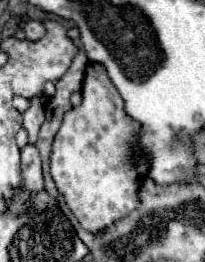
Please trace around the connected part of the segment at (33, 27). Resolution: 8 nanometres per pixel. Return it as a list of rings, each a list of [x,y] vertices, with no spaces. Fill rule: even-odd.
[[[28,21],[26,27],[24,27],[24,33],[26,33],[28,41],[38,41],[46,33],[46,29],[40,21]]]

